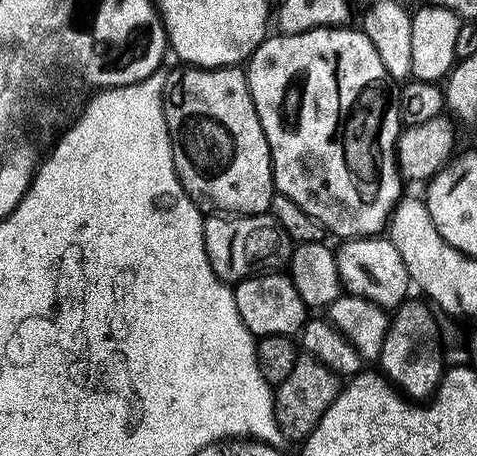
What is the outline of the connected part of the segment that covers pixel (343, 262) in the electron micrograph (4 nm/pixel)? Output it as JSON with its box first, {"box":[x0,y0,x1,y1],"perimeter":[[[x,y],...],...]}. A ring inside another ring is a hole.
{"box":[337,237,412,313],"perimeter":[[[386,237],[372,239],[352,239],[341,244],[337,248],[338,277],[341,286],[349,294],[358,295],[367,299],[376,306],[393,313],[411,298],[412,284],[408,269],[396,245]]]}

